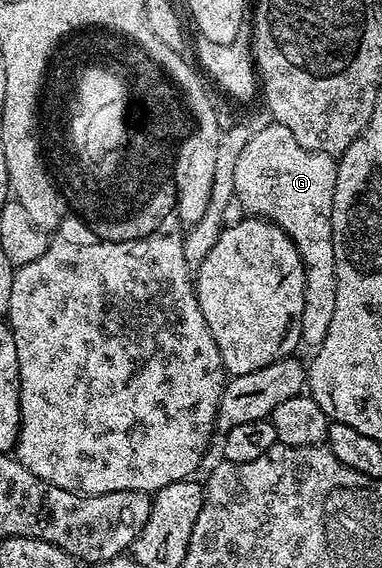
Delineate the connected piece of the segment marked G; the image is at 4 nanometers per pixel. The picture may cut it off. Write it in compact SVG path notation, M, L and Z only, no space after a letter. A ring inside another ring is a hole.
M273 122L266 130L258 130L234 166L234 197L252 218L278 225L294 242L304 263L304 305L302 306L301 341L318 346L330 330L334 318L334 294L338 290L332 207L336 185L337 161L298 146L294 134L286 126Z

